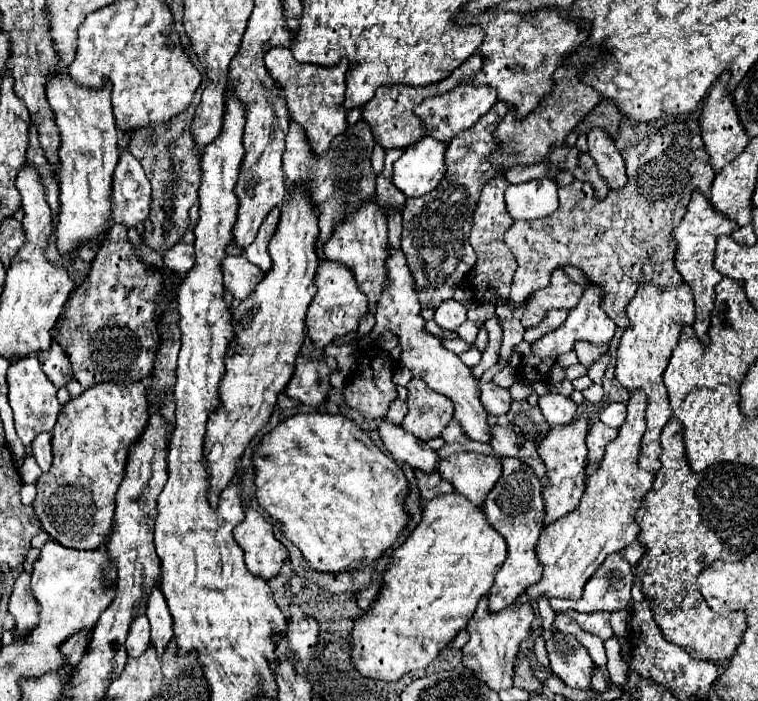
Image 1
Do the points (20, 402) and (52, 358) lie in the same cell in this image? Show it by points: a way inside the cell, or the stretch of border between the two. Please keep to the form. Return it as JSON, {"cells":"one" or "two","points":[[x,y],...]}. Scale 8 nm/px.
{"cells":"two","points":[[35,354],[35,357],[37,357],[41,364],[41,369],[43,369],[45,375],[47,375],[58,390]]}

